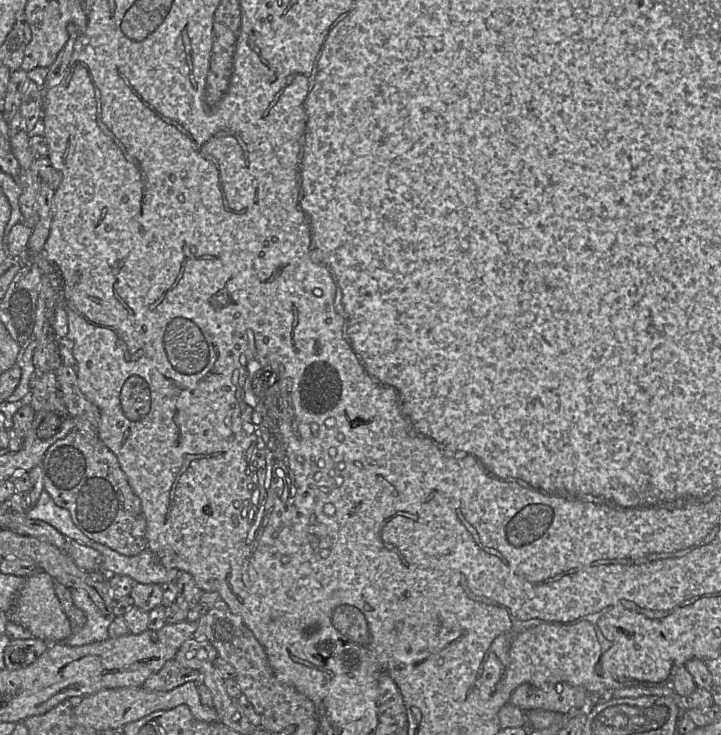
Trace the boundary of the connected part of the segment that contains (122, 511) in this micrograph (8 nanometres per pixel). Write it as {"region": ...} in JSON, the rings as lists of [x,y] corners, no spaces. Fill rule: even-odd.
{"region":[[[74,430],[57,440],[46,451],[43,462],[44,491],[61,508],[70,512],[74,524],[92,541],[125,556],[135,556],[147,548],[147,525],[140,499],[127,482],[117,457],[99,437],[86,438]]]}

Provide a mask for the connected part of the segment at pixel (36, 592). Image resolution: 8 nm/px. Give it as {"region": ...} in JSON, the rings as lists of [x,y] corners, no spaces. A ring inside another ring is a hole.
{"region":[[[39,572],[26,578],[12,608],[6,613],[8,621],[30,631],[32,636],[49,644],[65,641],[72,634],[69,620],[54,591],[53,578],[45,572]]]}

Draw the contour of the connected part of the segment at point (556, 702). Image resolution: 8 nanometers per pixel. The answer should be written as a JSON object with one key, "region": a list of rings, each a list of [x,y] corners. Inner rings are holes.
{"region":[[[558,682],[548,688],[540,688],[529,683],[519,685],[511,694],[509,703],[523,711],[544,709],[566,713],[571,708],[591,709],[602,695],[589,692],[582,686]]]}

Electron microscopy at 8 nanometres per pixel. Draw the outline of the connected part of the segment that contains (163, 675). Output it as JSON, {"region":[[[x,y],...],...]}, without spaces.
{"region":[[[172,659],[167,661],[157,673],[149,677],[142,687],[148,691],[166,692],[187,682],[202,683],[200,672],[184,667]]]}

